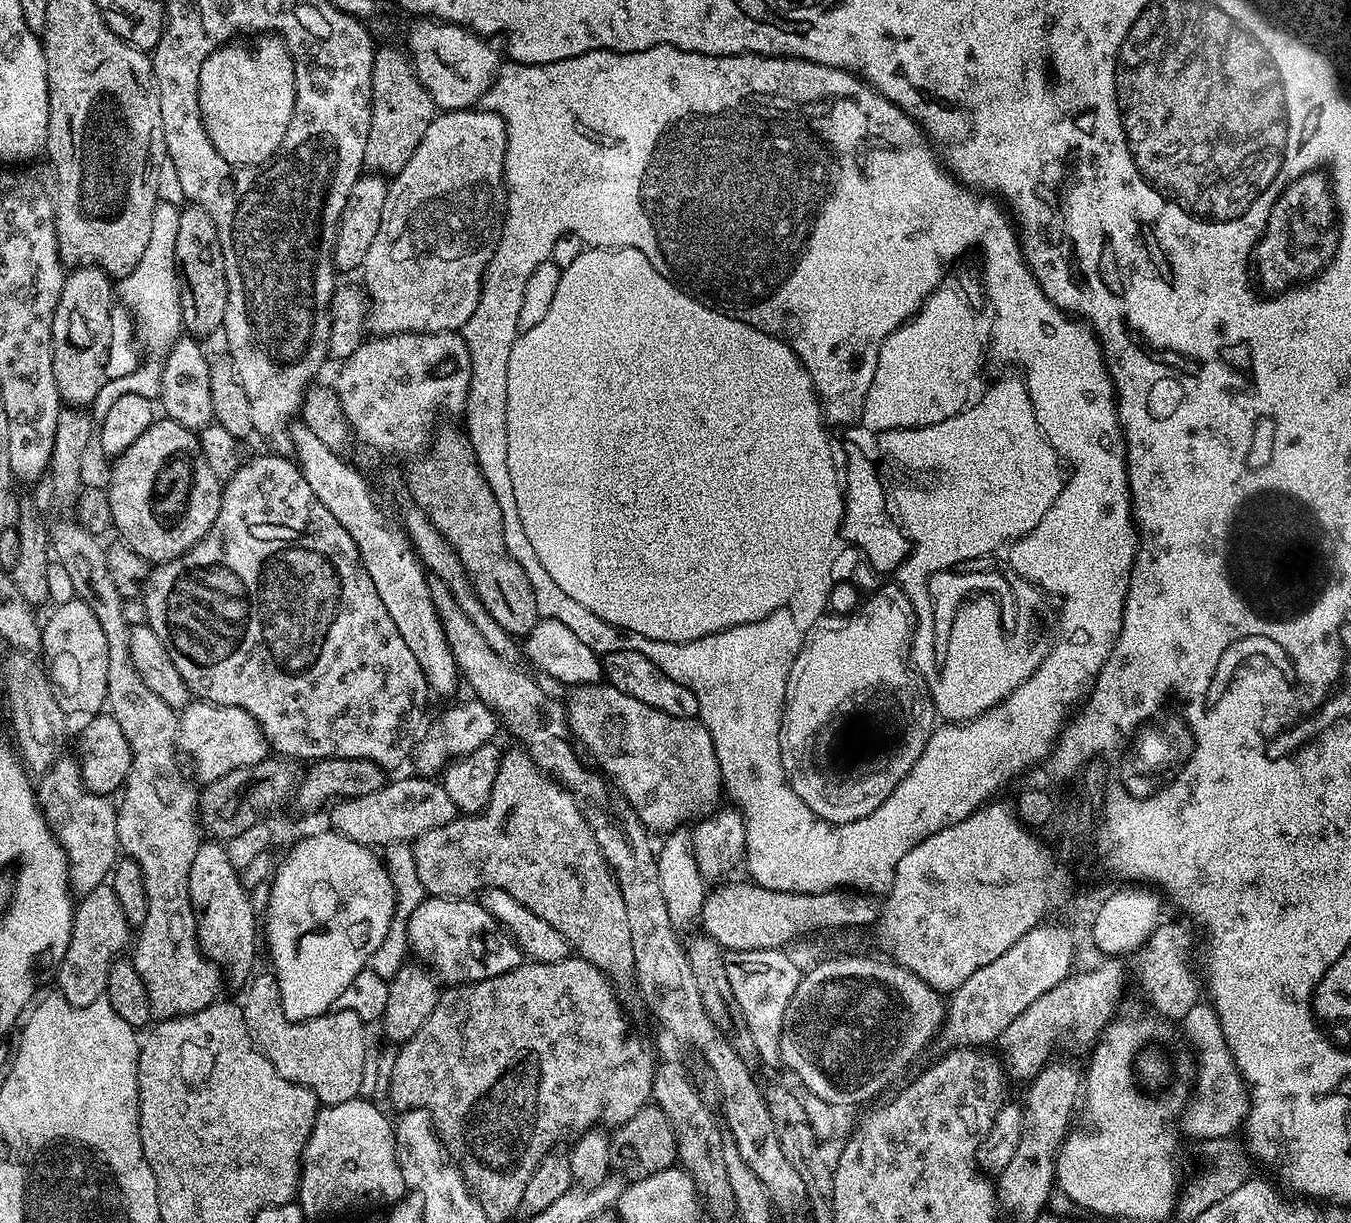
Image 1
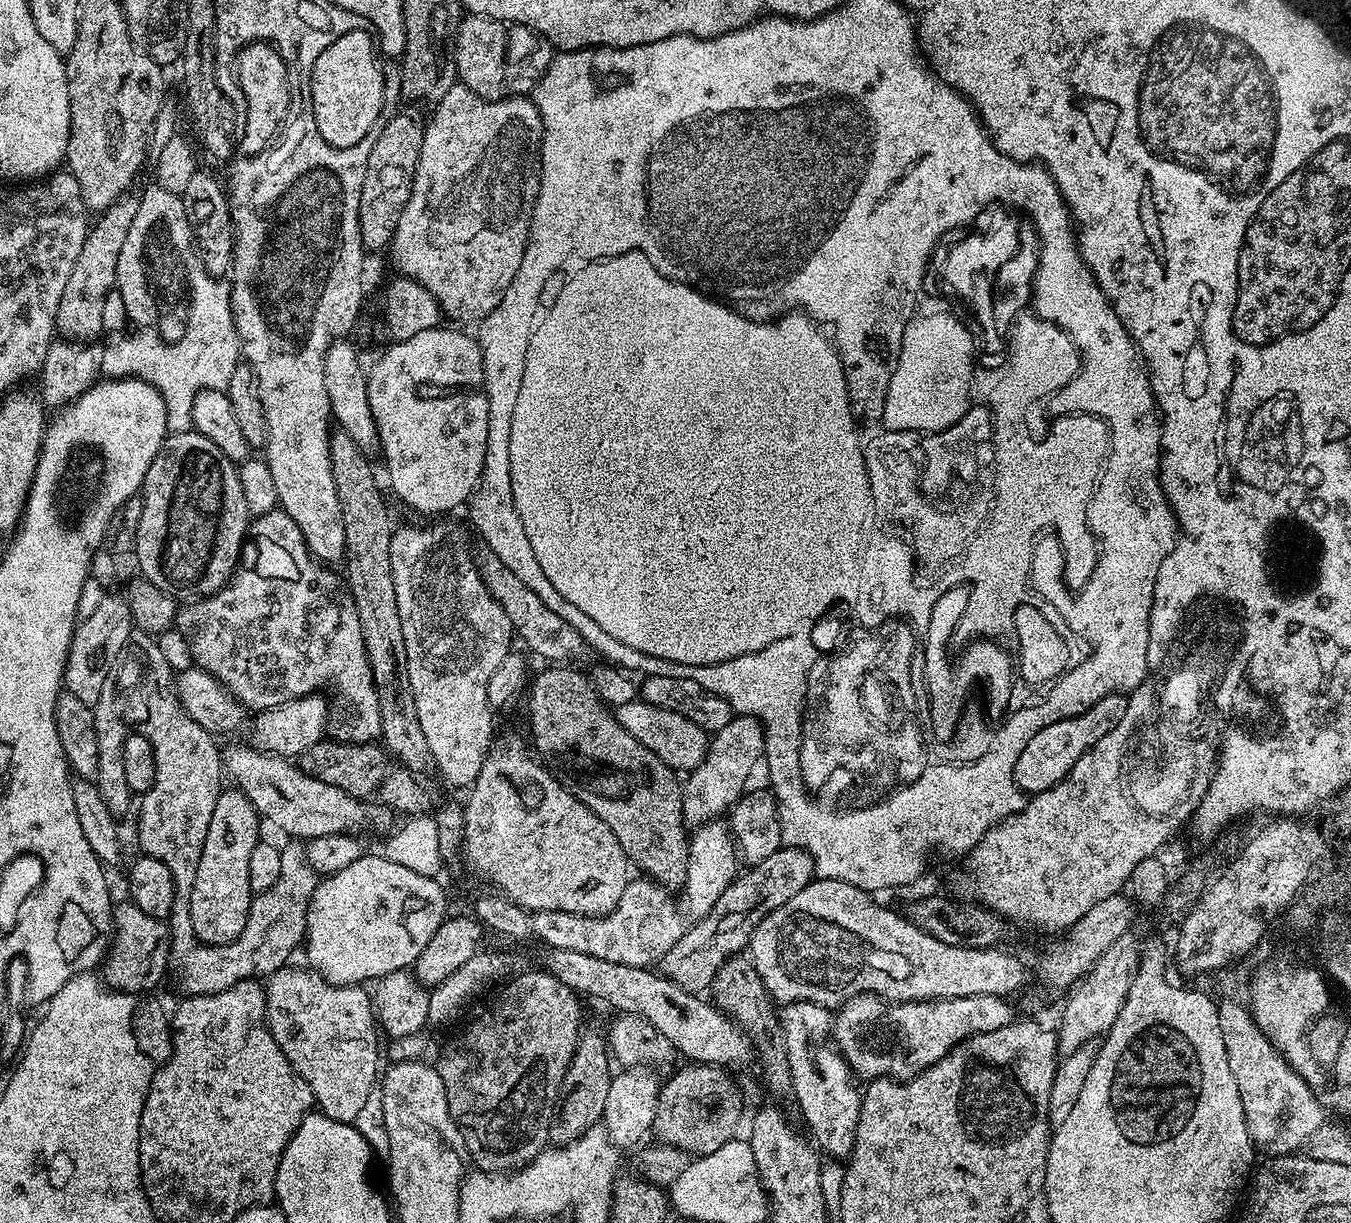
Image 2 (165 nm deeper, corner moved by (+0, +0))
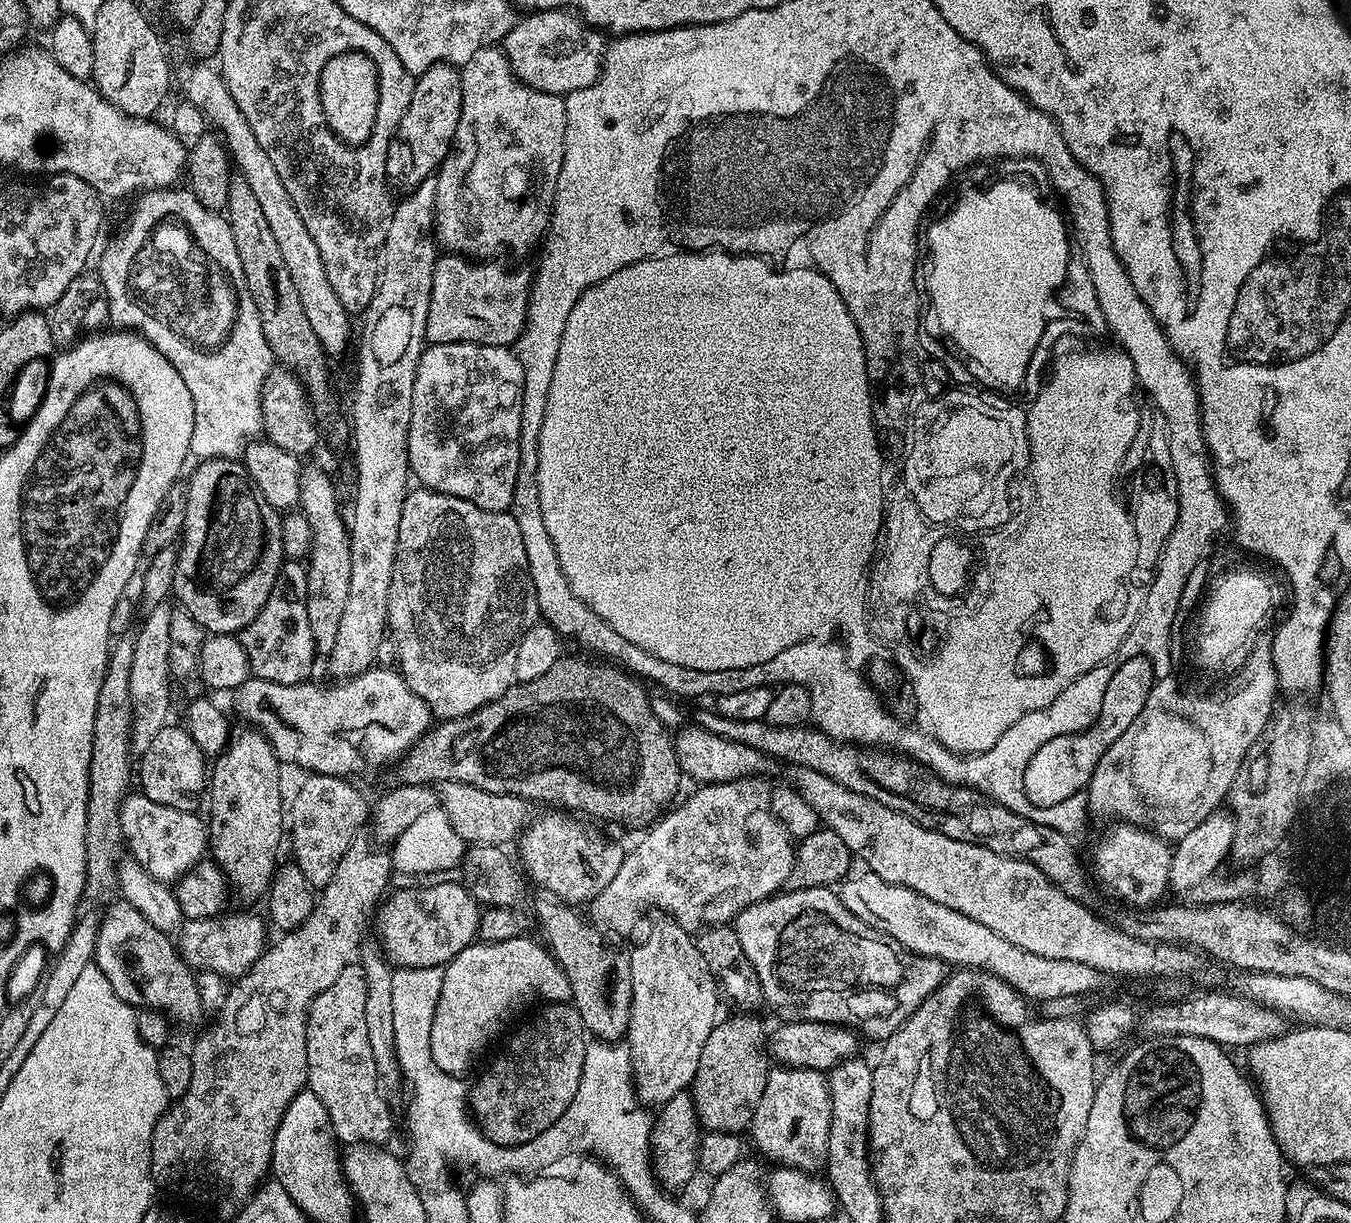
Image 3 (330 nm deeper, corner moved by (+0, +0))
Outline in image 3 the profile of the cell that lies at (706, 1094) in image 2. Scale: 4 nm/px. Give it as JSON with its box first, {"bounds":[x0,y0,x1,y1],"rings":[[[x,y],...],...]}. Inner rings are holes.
{"bounds":[690,1015,770,1134],"rings":[[[733,1015],[729,1020],[721,1019],[710,1030],[710,1038],[706,1046],[702,1046],[702,1058],[690,1085],[696,1119],[701,1129],[708,1132],[740,1134],[749,1127],[770,1069],[770,1056],[766,1051],[769,1029],[764,1029],[759,1015]]]}

